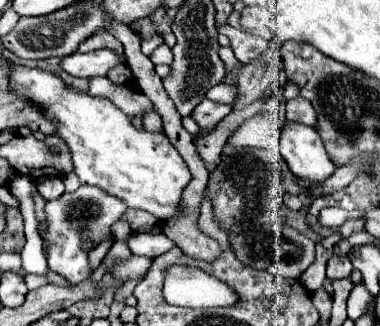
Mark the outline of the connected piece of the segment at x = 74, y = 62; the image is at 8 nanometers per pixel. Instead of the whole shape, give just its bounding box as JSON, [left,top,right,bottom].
[61,50,119,78]

